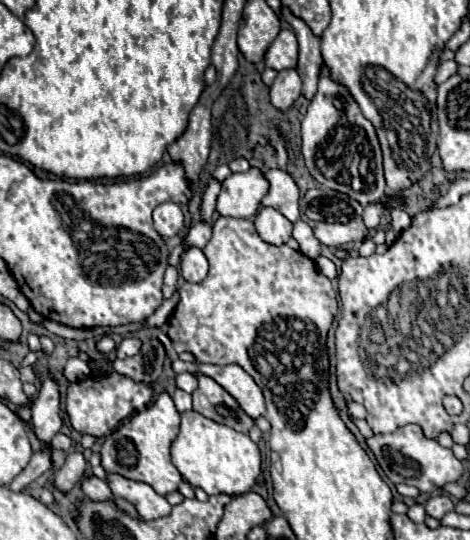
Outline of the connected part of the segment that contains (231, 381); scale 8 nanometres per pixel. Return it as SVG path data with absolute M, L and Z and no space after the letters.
M189 362L187 372L205 374L205 376L213 378L219 386L223 386L239 402L239 406L251 418L259 418L259 416L265 414L263 394L259 390L259 386L255 386L255 382L251 382L251 376L241 366L235 366L235 364L211 366L211 364Z

